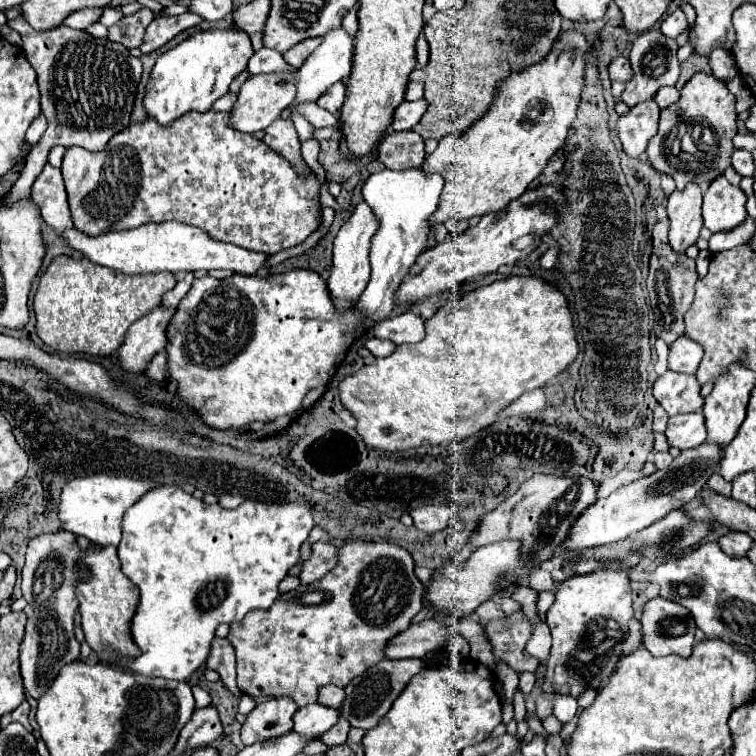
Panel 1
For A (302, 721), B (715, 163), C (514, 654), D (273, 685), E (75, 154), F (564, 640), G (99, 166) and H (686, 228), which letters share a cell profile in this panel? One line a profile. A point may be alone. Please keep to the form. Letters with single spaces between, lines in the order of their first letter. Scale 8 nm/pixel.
A
B
C
D
E G
F
H

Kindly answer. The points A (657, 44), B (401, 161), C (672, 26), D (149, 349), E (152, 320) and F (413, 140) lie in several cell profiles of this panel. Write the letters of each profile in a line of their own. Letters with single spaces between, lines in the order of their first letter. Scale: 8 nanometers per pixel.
A
B F
C
D E

